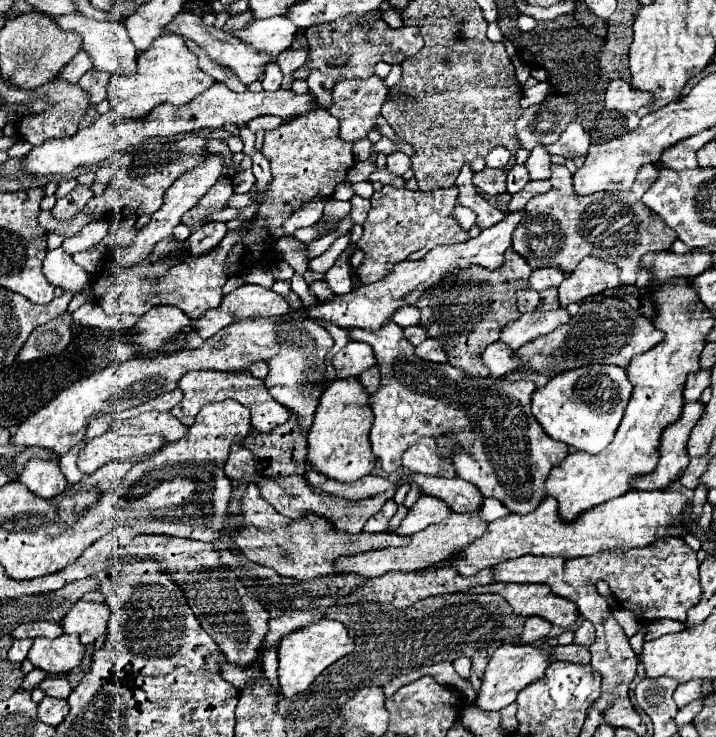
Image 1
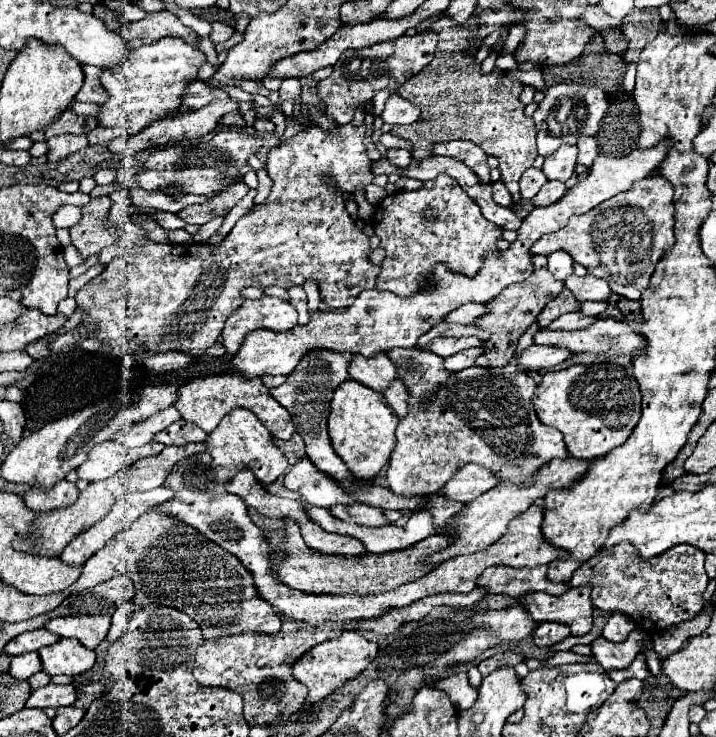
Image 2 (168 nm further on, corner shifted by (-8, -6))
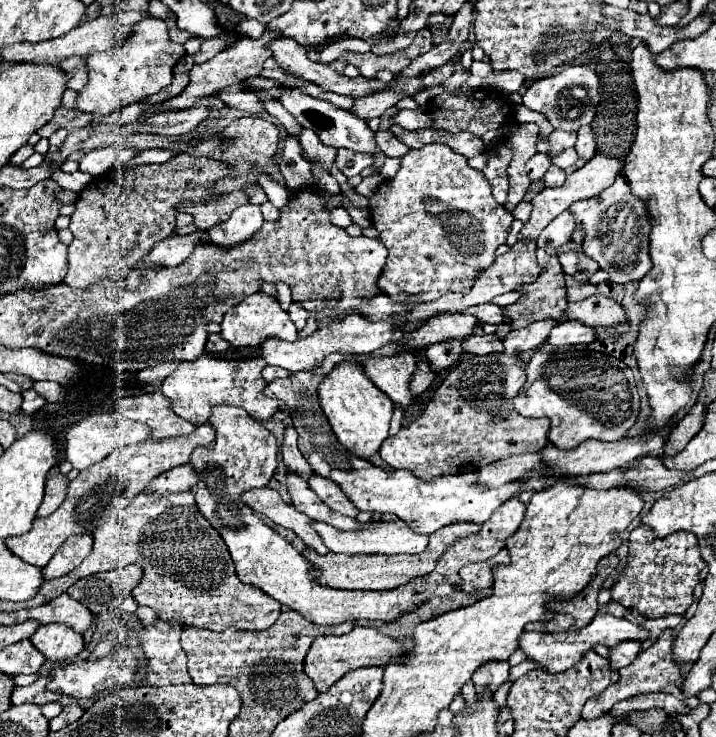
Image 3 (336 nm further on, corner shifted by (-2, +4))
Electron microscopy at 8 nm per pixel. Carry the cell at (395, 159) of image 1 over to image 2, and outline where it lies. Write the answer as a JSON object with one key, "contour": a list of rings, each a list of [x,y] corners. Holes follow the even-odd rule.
{"contour":[[[395,148],[395,150],[387,150],[387,158],[389,158],[391,164],[395,164],[399,168],[405,168],[411,162],[411,152],[405,150],[405,148]]]}

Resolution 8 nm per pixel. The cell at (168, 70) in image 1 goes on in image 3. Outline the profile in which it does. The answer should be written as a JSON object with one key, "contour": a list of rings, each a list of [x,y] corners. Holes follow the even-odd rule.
{"contour":[[[143,20],[143,24],[139,24],[139,28],[135,28],[135,32],[127,40],[121,40],[113,48],[87,58],[89,82],[79,92],[77,110],[93,116],[107,116],[123,110],[125,106],[141,102],[147,96],[153,96],[155,92],[171,84],[173,66],[185,54],[187,52],[183,44],[175,44],[169,40],[165,20]]]}

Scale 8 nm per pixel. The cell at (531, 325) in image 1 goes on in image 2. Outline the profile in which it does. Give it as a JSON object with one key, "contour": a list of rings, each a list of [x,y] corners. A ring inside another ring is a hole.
{"contour":[[[569,312],[559,316],[555,322],[551,322],[547,328],[549,330],[579,330],[591,326],[599,316],[585,316],[583,312]]]}

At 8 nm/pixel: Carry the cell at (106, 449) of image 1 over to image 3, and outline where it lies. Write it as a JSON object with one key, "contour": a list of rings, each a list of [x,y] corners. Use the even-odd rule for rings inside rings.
{"contour":[[[111,410],[111,412],[105,412],[105,414],[91,414],[91,416],[85,416],[83,420],[79,420],[77,424],[71,424],[67,428],[65,456],[73,464],[73,468],[85,470],[85,468],[101,462],[103,458],[107,458],[115,448],[137,444],[141,440],[147,440],[149,436],[151,436],[151,428],[125,418],[117,410]]]}

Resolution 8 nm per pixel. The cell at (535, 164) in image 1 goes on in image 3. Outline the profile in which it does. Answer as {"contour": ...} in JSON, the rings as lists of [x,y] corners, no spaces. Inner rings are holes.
{"contour":[[[553,130],[551,132],[551,136],[549,136],[549,146],[551,146],[551,150],[549,150],[549,156],[553,158],[553,156],[557,156],[557,154],[561,154],[563,150],[567,150],[567,148],[571,148],[573,144],[575,144],[575,132],[565,132],[565,130]]]}

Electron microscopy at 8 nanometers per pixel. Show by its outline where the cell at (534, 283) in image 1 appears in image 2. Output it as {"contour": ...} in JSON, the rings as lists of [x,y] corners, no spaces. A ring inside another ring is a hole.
{"contour":[[[555,250],[553,254],[547,256],[547,260],[549,260],[549,272],[557,280],[565,280],[569,274],[573,274],[573,260],[569,254],[565,254],[565,250]]]}

